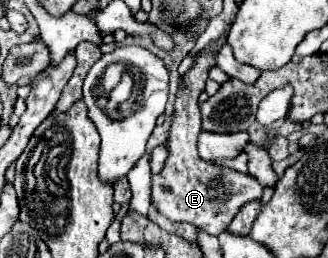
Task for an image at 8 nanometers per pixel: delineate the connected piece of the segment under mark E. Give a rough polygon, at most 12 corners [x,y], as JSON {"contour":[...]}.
{"contour":[[228,36],[180,78],[152,204],[210,236],[262,198],[250,174],[198,160],[198,96]]}

